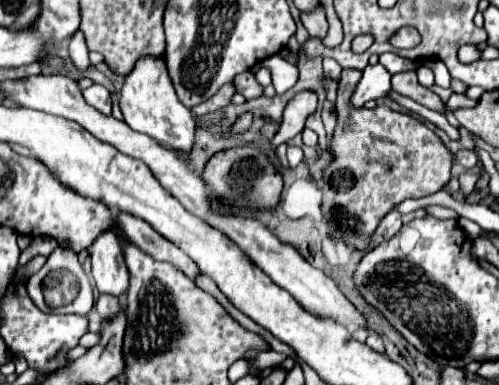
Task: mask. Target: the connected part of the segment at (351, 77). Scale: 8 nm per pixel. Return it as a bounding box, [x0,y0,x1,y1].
[322,69,454,248]

